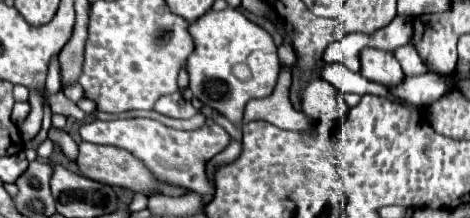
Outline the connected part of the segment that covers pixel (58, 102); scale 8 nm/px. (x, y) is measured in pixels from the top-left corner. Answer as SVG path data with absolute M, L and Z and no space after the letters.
M58 92L56 96L52 96L50 104L52 104L52 112L64 114L64 116L74 116L76 120L84 120L86 118L86 114L76 104L72 104L62 92Z

